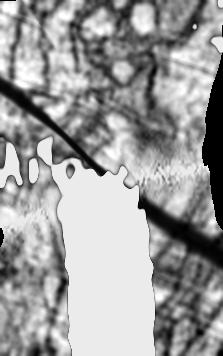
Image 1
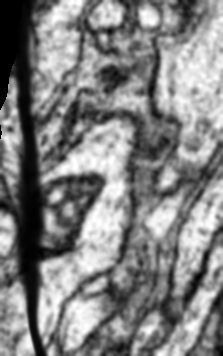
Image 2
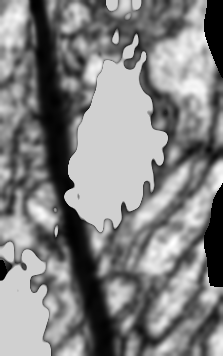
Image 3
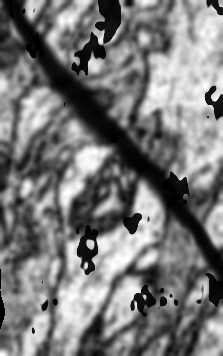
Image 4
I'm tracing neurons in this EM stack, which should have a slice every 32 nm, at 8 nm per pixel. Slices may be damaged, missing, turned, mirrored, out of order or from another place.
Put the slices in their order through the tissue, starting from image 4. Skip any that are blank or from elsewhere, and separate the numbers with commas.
4, 2, 1, 3

